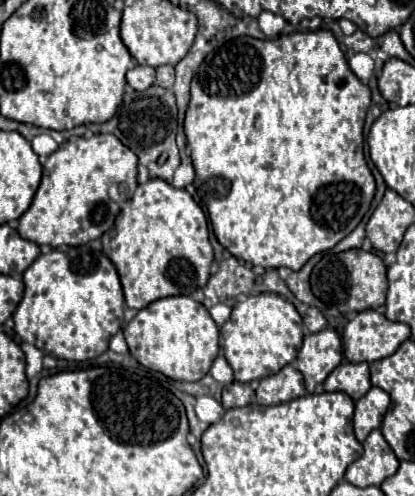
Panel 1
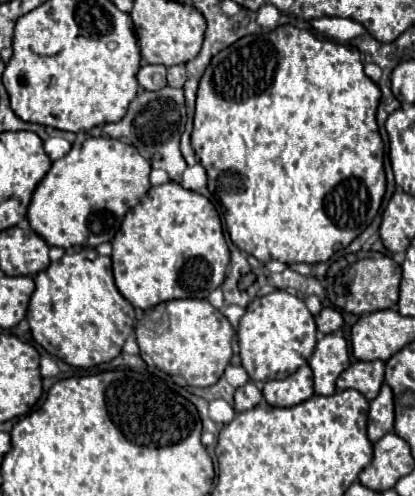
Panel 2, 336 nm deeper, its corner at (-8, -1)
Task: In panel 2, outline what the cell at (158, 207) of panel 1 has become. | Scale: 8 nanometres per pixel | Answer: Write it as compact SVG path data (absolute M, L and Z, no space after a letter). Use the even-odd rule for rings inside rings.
M172 181L150 187L140 203L126 213L120 231L112 239L112 249L116 287L134 307L140 309L150 309L172 299L206 299L216 287L222 285L226 277L226 267L230 263L230 251L224 241L220 217L214 205L204 195L188 191Z

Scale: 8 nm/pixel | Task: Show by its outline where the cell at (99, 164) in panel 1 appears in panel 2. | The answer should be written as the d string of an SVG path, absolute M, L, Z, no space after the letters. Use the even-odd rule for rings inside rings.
M90 137L84 145L72 145L72 151L62 159L54 161L46 177L36 187L30 207L28 221L30 227L48 243L62 249L70 247L98 247L104 241L112 241L120 223L130 207L134 207L140 197L150 189L150 163L136 151L136 147L110 137Z

